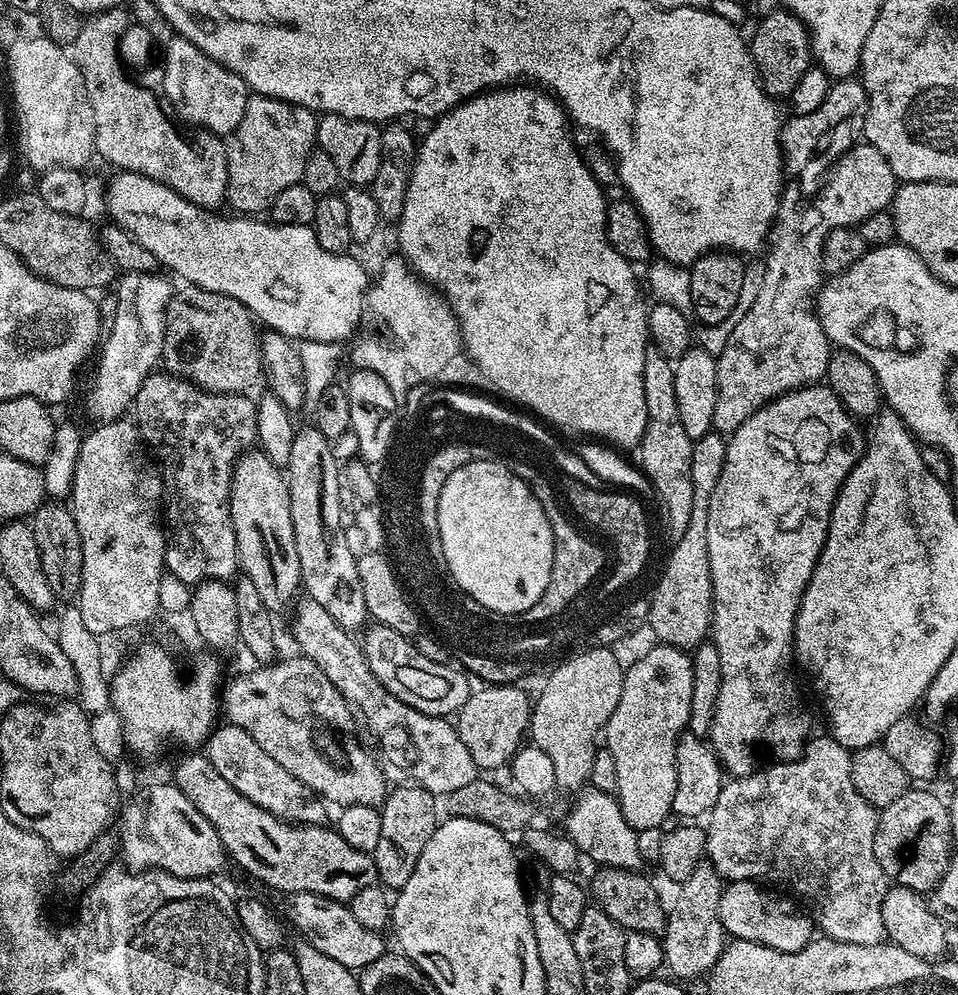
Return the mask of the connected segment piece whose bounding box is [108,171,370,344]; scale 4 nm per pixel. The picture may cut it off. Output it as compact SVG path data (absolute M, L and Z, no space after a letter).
M121 171L115 175L108 184L108 212L112 215L109 217L142 242L142 246L154 254L157 265L164 267L165 264L173 277L181 276L185 285L242 302L242 306L246 306L265 329L281 332L297 342L313 340L340 344L355 334L360 319L366 316L370 272L368 276L367 270L352 254L323 248L315 228L307 224L277 224L244 214L216 216L220 214L199 208L194 202L182 198L182 194L170 190L170 186L154 182L154 178Z

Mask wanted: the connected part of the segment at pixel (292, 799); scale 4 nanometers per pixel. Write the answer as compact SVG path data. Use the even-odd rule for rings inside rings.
M224 722L213 728L206 741L206 755L214 770L218 770L218 774L222 774L222 778L226 778L226 782L238 790L238 794L250 798L254 806L262 806L262 810L274 814L280 820L287 820L289 824L320 826L325 823L325 801L305 784L298 782L290 770L282 770L282 766L278 766L278 762L274 762L274 758L270 758L270 754L266 754L266 750L262 750L262 746L258 746L258 742L254 742L254 738L242 730L242 726Z

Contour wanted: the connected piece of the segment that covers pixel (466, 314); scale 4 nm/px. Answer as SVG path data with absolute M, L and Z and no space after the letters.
M505 86L481 92L478 96L462 101L433 124L436 125L425 134L424 140L422 136L419 141L416 158L408 173L405 202L398 218L399 255L425 285L442 294L446 303L452 307L452 313L460 321L463 351L474 365L475 371L479 375L481 372L502 395L509 396L514 403L521 404L516 406L535 414L541 421L549 425L557 424L568 432L577 432L580 438L595 438L617 450L635 449L646 430L646 390L642 390L642 362L650 347L648 308L640 297L640 284L632 269L635 267L626 258L622 258L622 254L618 254L614 246L610 246L606 226L608 204L604 189L601 182L592 177L591 170L584 165L584 160L572 141L573 129L570 127L568 113L555 96L539 87Z

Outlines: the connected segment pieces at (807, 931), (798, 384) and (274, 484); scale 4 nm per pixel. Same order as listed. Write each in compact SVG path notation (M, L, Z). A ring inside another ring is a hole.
M733 880L723 885L720 920L725 933L733 939L756 941L780 953L796 953L811 943L814 920L811 915L799 912L788 900L767 892L755 880Z
M859 142L848 152L835 157L820 191L807 202L802 199L801 191L796 186L792 186L792 189L789 187L781 195L776 223L772 226L770 243L766 248L768 257L764 256L762 260L765 266L762 290L759 291L754 306L750 307L738 326L731 331L720 356L716 357L718 398L714 402L712 423L715 431L721 434L734 433L738 426L742 426L742 422L746 422L746 418L750 418L770 401L785 396L793 388L805 388L806 385L823 381L827 377L828 363L834 348L828 335L822 330L820 319L816 317L813 300L822 283L824 243L834 230L858 226L863 220L870 218L870 214L885 211L891 205L897 187L898 181L890 170L890 162L882 158L873 144Z
M249 450L244 453L236 462L236 469L232 472L232 489L230 490L230 514L232 515L232 525L234 526L234 534L236 535L236 554L238 557L239 567L242 569L243 575L250 578L250 582L254 582L256 589L262 594L264 604L267 608L275 609L276 604L280 604L283 600L288 600L297 591L302 588L300 578L300 563L298 562L298 550L296 549L296 539L294 538L294 526L290 522L290 494L288 493L288 481L285 473L274 462L270 462L270 458L259 450Z

